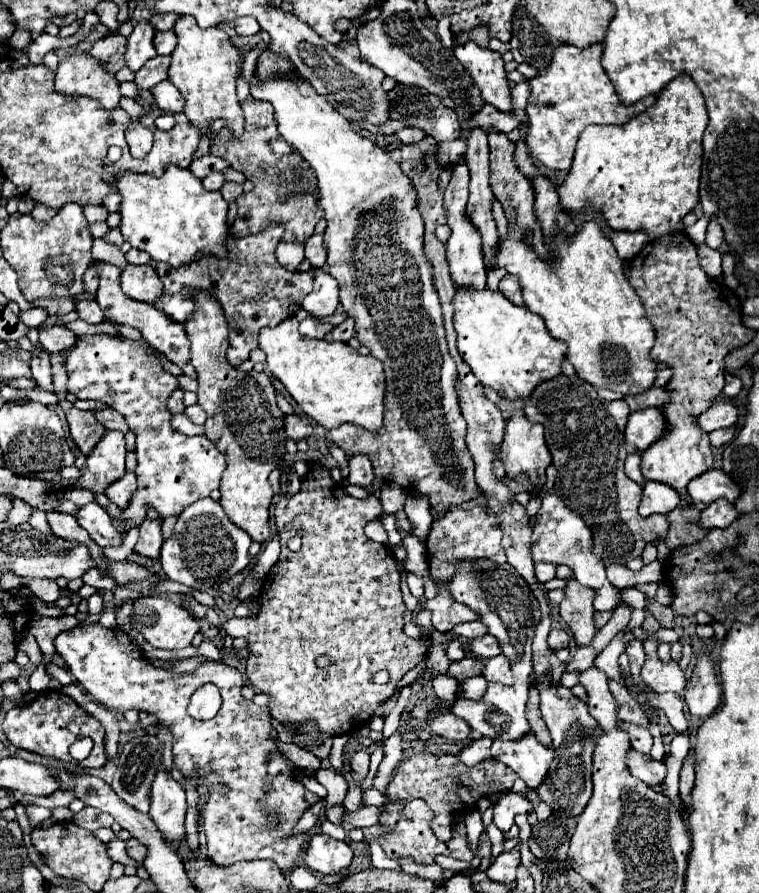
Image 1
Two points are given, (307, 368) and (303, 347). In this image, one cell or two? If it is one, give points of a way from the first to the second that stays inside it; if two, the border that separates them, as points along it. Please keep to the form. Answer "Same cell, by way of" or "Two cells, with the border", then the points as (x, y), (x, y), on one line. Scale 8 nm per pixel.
Same cell, by way of (304, 358)

